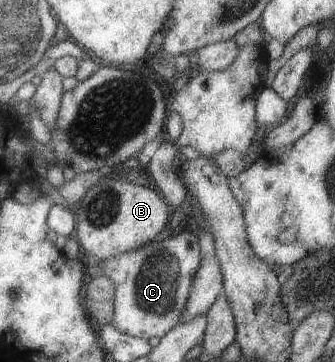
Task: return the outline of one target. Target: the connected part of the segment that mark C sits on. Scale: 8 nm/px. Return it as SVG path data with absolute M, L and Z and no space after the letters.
M187 228L159 242L149 242L115 257L90 261L93 271L113 281L113 321L111 325L127 335L149 339L163 337L173 329L189 299L191 281L201 261L197 236Z

